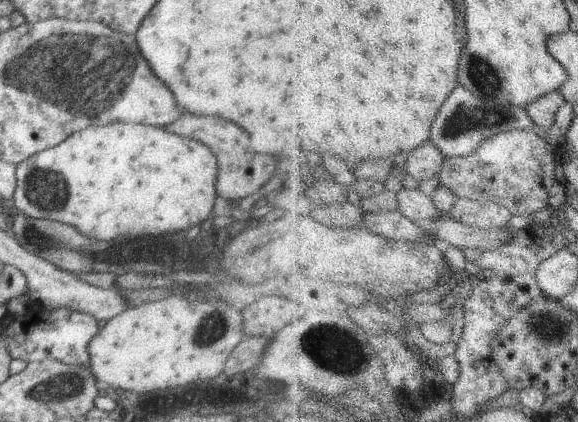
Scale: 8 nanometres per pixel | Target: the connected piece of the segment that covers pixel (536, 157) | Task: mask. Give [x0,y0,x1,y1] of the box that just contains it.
[438,129,556,214]

